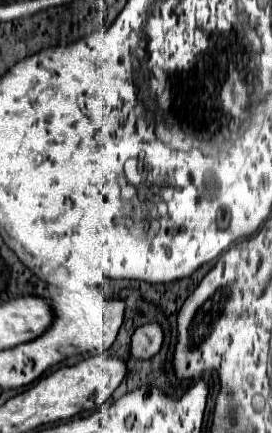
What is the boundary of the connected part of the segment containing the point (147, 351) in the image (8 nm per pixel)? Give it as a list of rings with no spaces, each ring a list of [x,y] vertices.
[[[148,323],[134,331],[130,353],[138,359],[154,357],[164,343],[164,329],[160,323]]]

